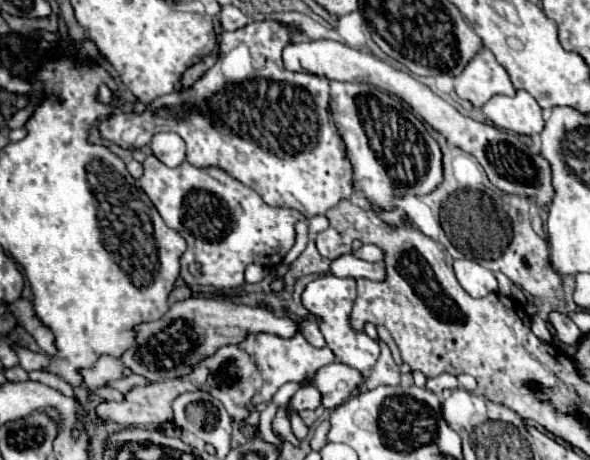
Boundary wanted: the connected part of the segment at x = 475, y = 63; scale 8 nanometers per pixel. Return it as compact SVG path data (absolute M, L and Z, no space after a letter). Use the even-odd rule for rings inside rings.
M486 48L470 60L470 64L460 76L454 78L454 88L460 98L472 102L476 108L482 108L496 94L516 94L508 72L496 62L494 54Z

